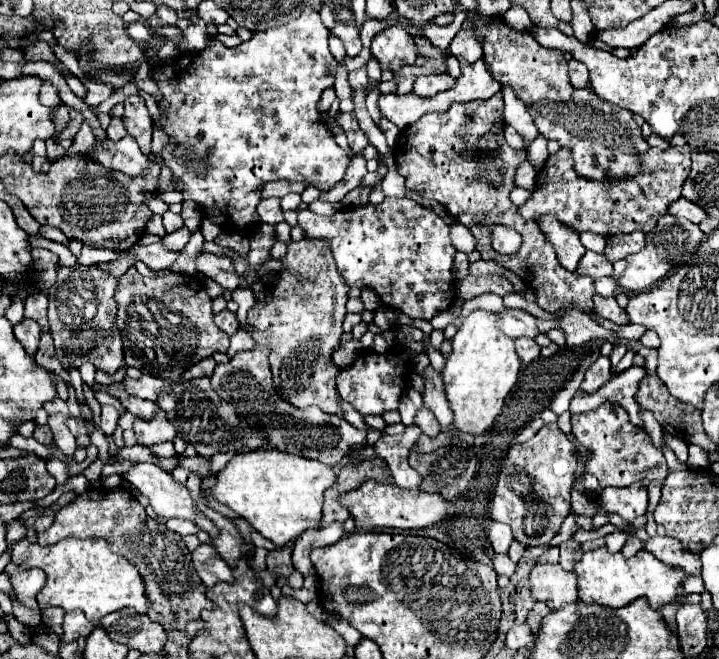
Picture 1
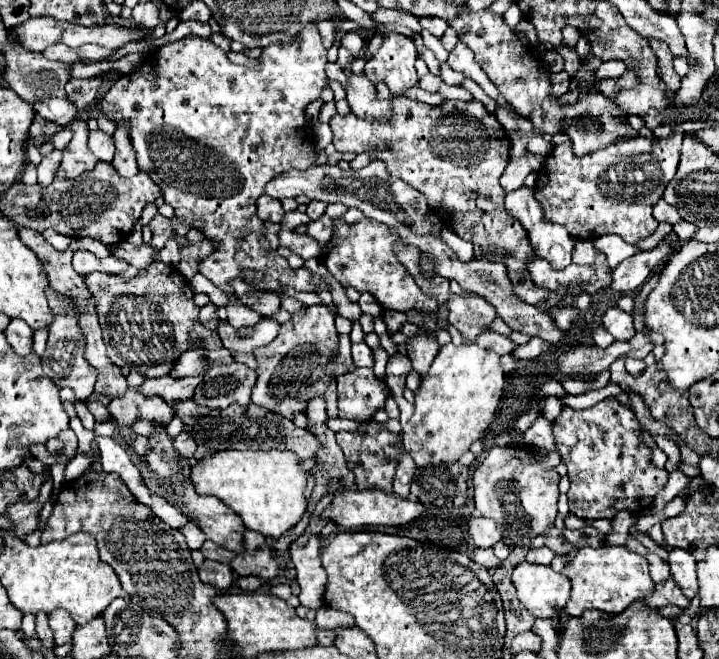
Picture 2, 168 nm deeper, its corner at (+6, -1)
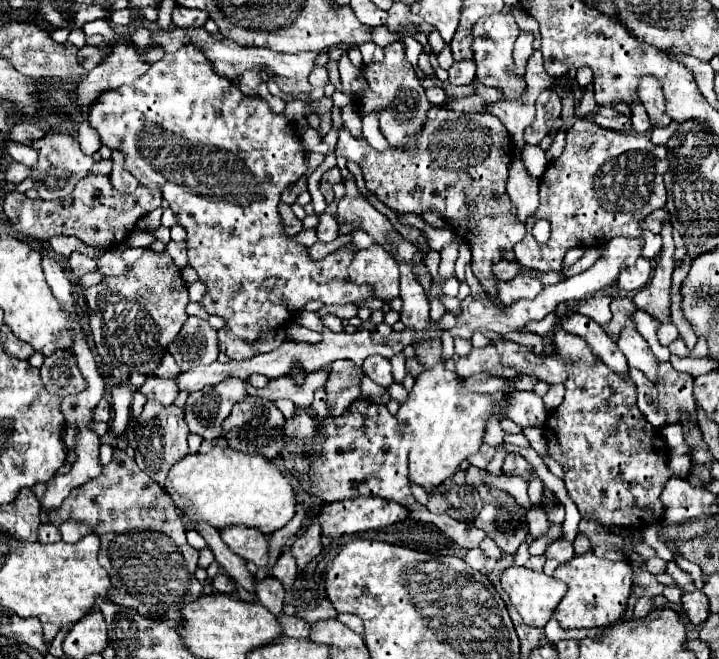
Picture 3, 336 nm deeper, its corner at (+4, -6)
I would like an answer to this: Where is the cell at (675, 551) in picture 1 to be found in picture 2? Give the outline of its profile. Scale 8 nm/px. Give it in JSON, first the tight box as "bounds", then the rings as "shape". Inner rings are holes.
{"bounds":[668,547,698,597],"shape":[[[674,547],[668,551],[668,565],[670,575],[676,585],[682,589],[686,597],[694,597],[698,593],[698,579],[696,579],[696,559],[690,551]]]}

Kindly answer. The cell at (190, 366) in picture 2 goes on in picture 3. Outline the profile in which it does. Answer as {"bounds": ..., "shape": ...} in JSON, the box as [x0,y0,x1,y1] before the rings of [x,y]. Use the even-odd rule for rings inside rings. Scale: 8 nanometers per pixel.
{"bounds":[152,352,180,378],"shape":[[[166,352],[164,358],[162,358],[162,362],[160,362],[160,366],[158,366],[152,374],[154,374],[154,376],[160,376],[160,378],[176,378],[176,376],[180,374],[180,370],[178,370],[172,354]]]}

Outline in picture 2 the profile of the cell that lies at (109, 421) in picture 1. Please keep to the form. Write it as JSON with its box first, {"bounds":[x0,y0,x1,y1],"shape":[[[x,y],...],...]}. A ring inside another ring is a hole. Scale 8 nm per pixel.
{"bounds":[88,401,110,423],"shape":[[[92,401],[92,403],[88,403],[88,409],[90,409],[90,413],[94,415],[94,419],[96,419],[98,423],[110,419],[110,415],[106,413],[106,407],[104,407],[100,401]]]}

